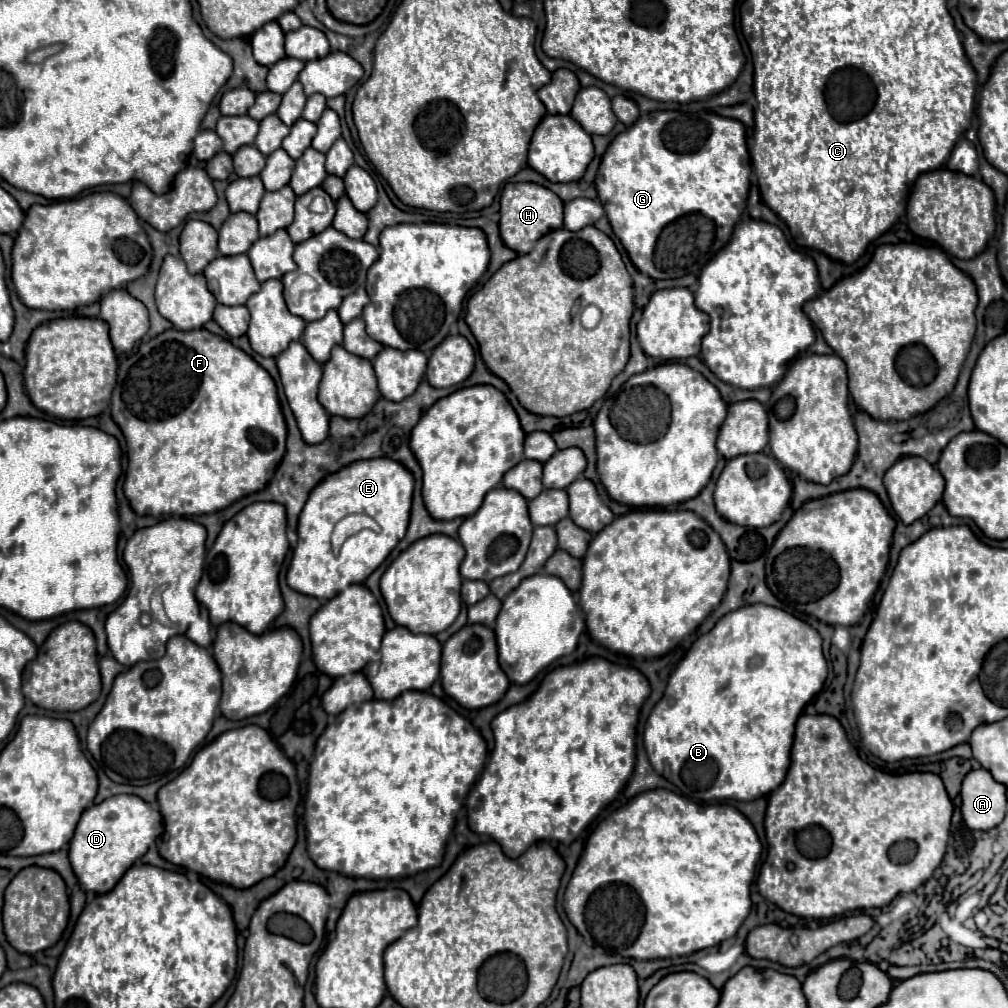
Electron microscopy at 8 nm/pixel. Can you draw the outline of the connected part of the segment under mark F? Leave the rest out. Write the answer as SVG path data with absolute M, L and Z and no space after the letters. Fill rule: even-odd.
M166 329L162 335L156 335L144 343L138 345L132 353L120 357L118 367L118 383L112 393L112 419L118 423L126 437L128 445L128 469L126 469L126 481L124 481L124 493L132 505L132 509L138 515L176 515L176 517L190 517L190 515L202 515L202 513L214 513L220 511L240 497L264 489L264 485L274 477L274 471L278 463L282 461L282 455L286 453L286 421L278 403L276 395L276 383L270 377L270 373L258 365L248 353L244 353L240 347L232 345L228 339L222 339L208 329L194 329L194 331L178 331L178 329Z

